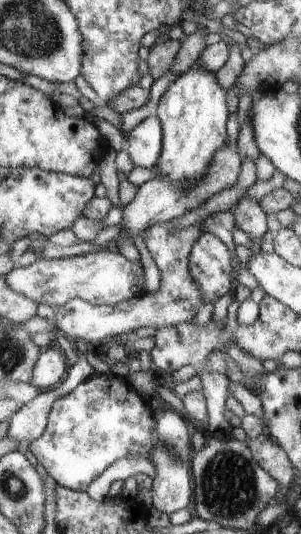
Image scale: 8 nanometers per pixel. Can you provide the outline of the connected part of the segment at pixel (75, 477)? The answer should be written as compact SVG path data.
M97 374L54 402L44 435L30 441L28 448L57 485L86 492L100 474L122 458L144 456L152 462L154 426L148 400L124 377Z

